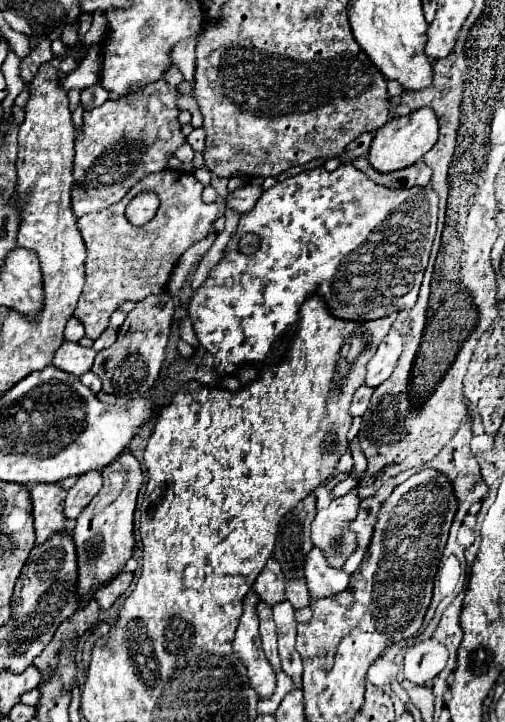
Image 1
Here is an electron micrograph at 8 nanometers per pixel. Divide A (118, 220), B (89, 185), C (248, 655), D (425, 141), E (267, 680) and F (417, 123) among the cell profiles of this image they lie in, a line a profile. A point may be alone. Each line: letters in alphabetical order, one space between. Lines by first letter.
A
B
C E
D F

